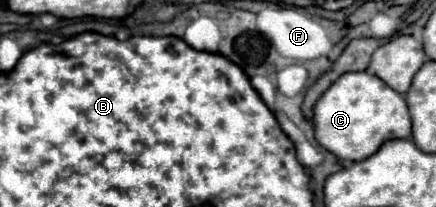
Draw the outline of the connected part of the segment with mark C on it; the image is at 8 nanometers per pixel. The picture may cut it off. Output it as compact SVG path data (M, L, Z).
M368 72L342 74L314 104L314 138L340 160L358 162L372 156L382 142L410 138L412 122L404 96Z

